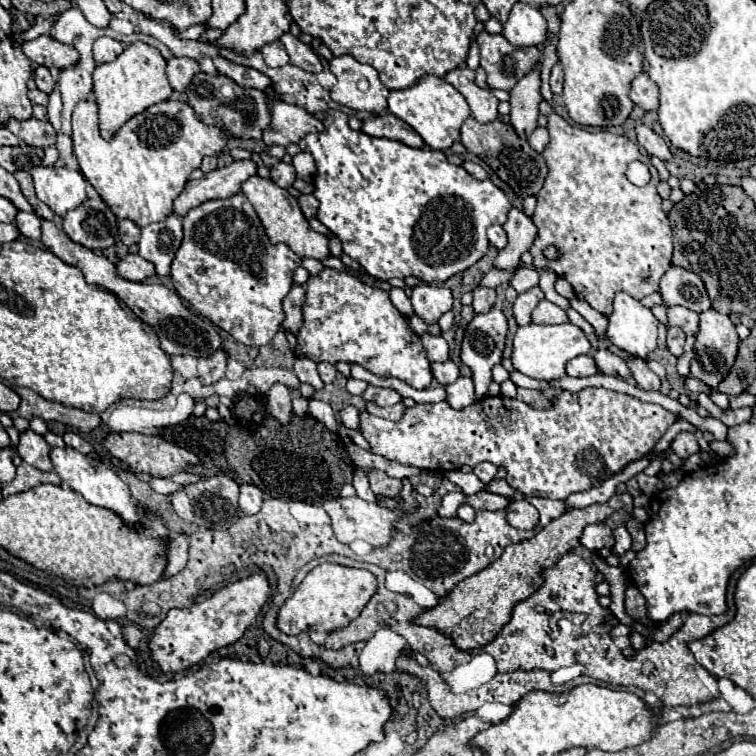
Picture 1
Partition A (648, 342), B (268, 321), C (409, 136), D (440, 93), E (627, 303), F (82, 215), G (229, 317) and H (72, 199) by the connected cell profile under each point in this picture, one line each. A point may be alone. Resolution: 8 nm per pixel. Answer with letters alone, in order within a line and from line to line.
A E
B G
C
D
F
H

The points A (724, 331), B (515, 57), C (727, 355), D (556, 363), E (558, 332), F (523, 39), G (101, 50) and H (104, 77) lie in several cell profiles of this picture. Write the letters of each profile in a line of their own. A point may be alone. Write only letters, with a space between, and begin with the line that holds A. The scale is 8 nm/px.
A C
B
D E
F
G
H

